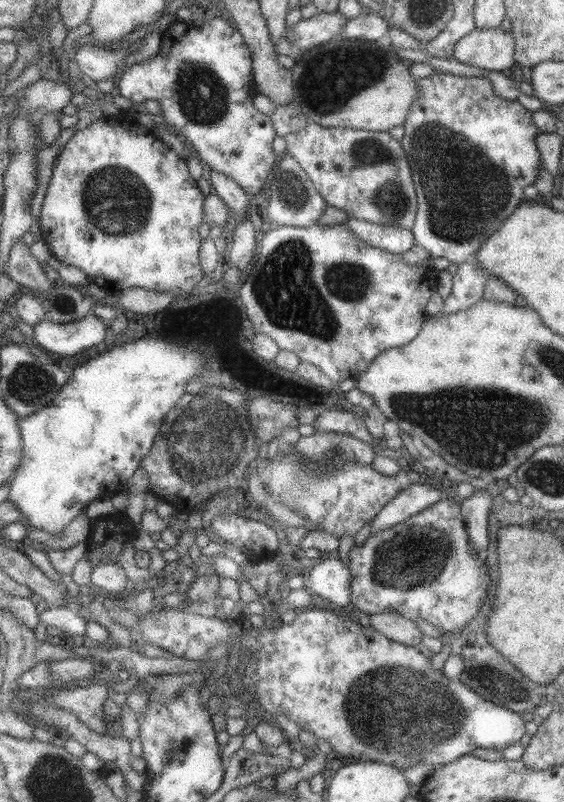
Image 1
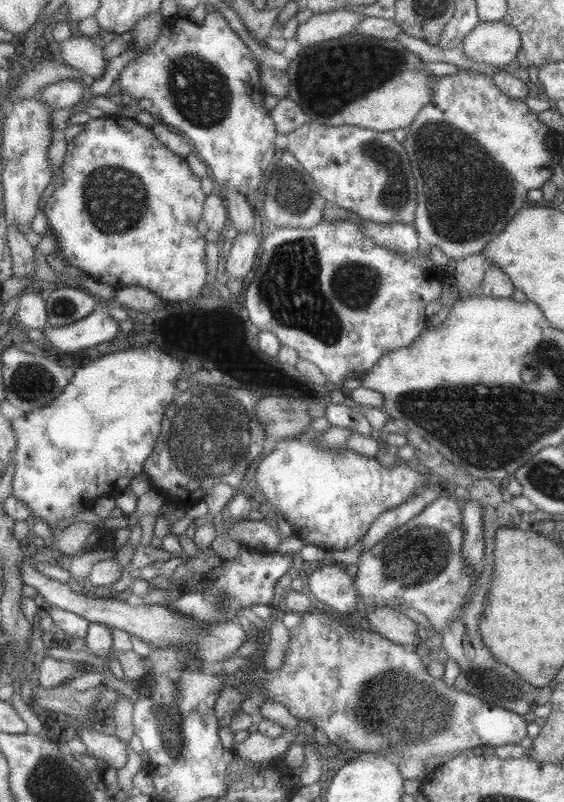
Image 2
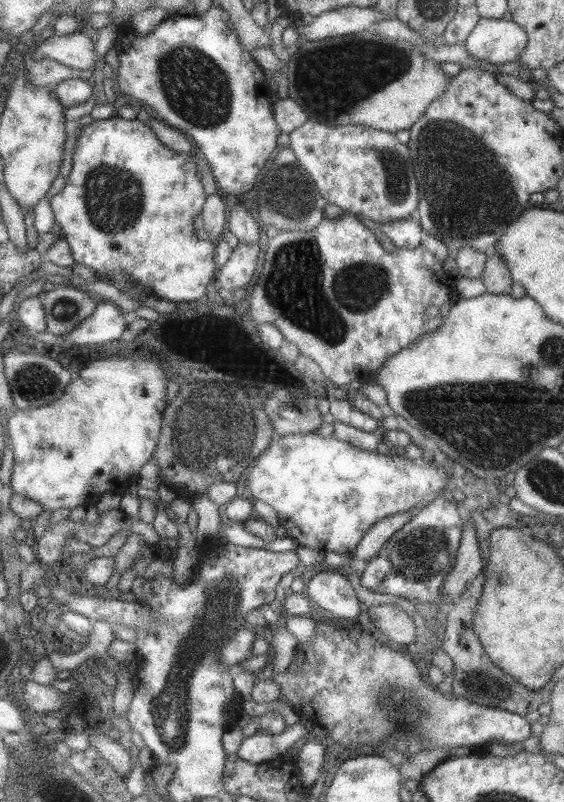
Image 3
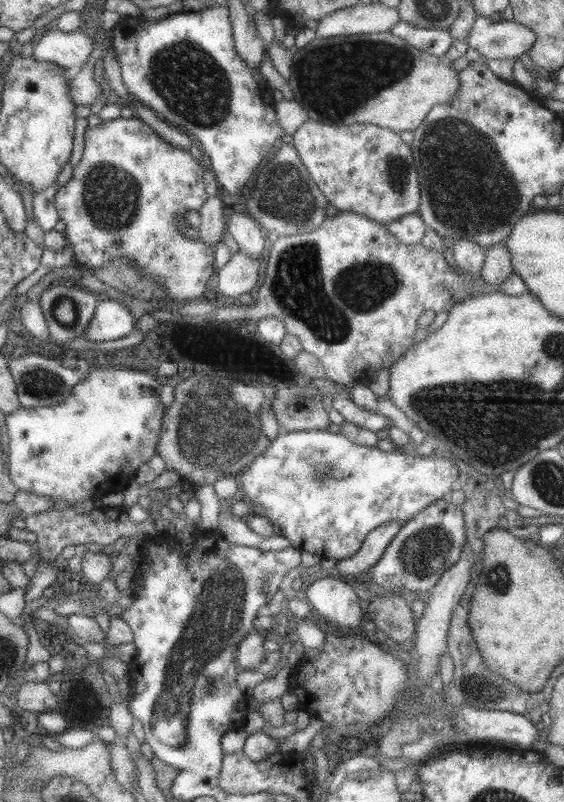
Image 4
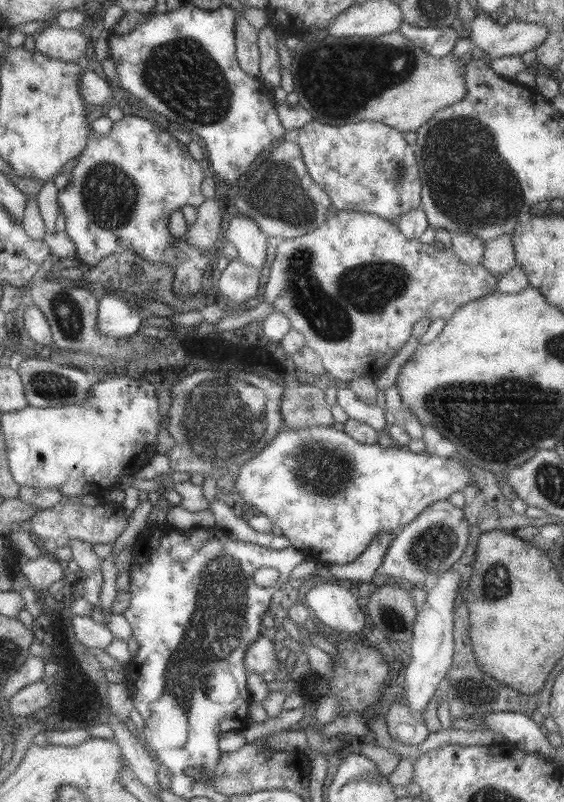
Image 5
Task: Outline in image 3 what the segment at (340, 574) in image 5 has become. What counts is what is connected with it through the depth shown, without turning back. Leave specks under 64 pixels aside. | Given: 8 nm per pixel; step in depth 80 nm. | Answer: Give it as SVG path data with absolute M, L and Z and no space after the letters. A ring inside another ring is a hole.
M413 510L401 511L389 516L384 516L381 520L372 524L361 540L357 543L355 552L352 553L352 560L363 560L367 562L376 552L391 538L394 532L397 532L411 518Z

